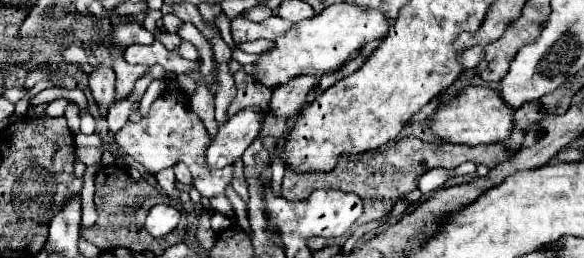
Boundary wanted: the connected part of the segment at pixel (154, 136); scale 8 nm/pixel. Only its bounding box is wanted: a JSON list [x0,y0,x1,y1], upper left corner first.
[115,78,233,198]

